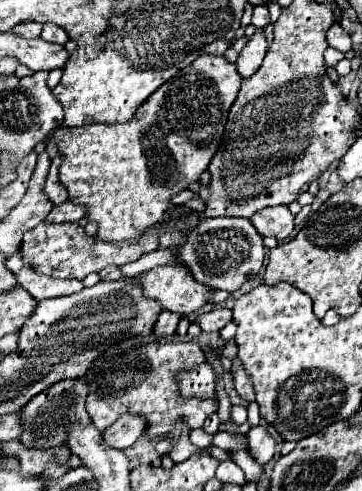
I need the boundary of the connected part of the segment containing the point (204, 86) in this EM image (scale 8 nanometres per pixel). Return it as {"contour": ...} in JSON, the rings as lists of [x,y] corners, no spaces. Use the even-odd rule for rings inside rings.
{"contour":[[[206,55],[154,91],[128,123],[90,123],[76,129],[62,125],[50,133],[48,139],[56,143],[62,155],[60,183],[68,189],[72,203],[86,207],[86,219],[98,223],[96,239],[132,243],[156,231],[162,251],[178,249],[186,241],[188,233],[204,219],[190,207],[182,207],[182,215],[172,225],[164,223],[164,215],[176,207],[172,197],[208,169],[220,147],[228,109],[240,83],[236,65],[224,57]],[[166,227],[172,229],[166,231]]]}

